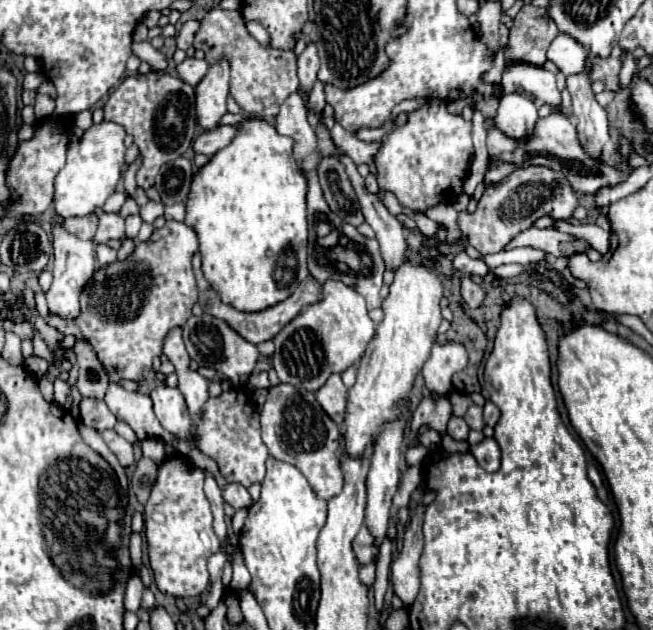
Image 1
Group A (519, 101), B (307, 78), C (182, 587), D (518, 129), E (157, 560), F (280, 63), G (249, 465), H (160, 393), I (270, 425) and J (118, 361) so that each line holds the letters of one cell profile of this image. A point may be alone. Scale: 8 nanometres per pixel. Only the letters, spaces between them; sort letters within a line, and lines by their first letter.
A D
B
C E
F
G
H
I
J

